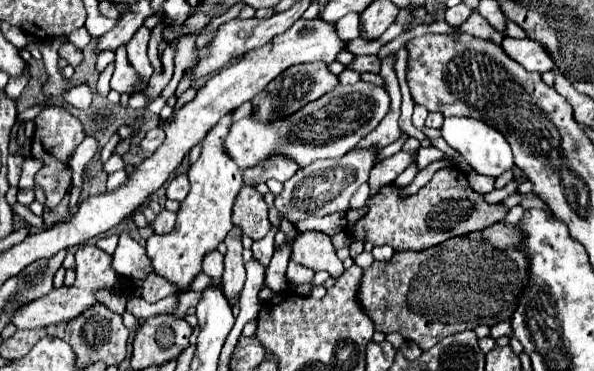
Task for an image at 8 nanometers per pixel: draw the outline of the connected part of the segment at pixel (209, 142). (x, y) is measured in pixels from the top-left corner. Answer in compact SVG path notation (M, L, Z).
M226 113L200 141L202 153L200 159L188 169L191 186L186 199L180 204L180 223L176 229L166 235L152 235L146 241L146 251L152 259L156 275L176 283L180 291L186 291L190 281L202 271L204 253L216 249L234 225L232 208L238 191L244 187L244 177L242 169L228 157L228 153L224 153L224 137L228 135L228 127L232 127L232 115L234 113Z

